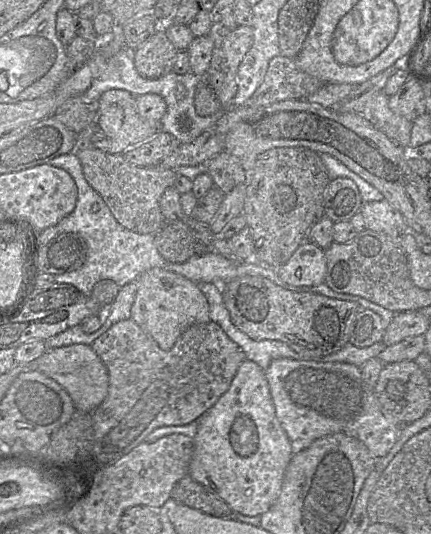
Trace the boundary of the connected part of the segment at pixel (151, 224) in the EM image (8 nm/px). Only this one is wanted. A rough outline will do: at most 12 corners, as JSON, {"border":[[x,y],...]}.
{"border":[[75,150],[115,219],[139,234],[162,224],[157,195],[175,170]]}

